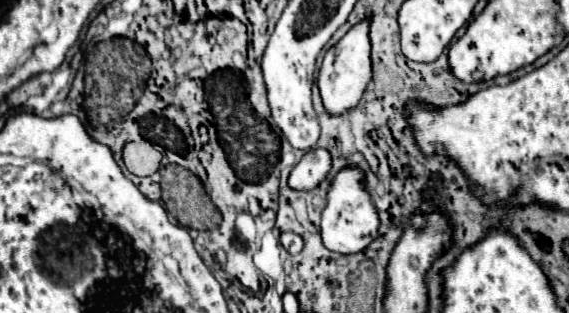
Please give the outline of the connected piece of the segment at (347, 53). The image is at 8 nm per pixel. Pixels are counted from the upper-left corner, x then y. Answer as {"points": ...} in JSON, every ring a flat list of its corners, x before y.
{"points":[[367,17,367,19,359,21,357,25,353,25,343,35,343,39,337,45,333,45,323,57,323,63,321,63,321,69,319,69,319,77,317,77,317,85,321,89,323,105,325,105,325,109,331,115,341,115,341,113,353,109,359,103,367,83,371,81,369,23,371,23,371,19]]}

